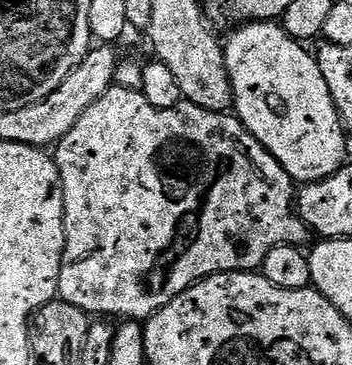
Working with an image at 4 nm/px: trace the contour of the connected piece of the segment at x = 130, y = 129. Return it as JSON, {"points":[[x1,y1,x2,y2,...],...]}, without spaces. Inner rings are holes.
{"points":[[112,85,102,98,95,100,95,104,87,108,87,112,83,112,83,116,79,116,75,128,71,128,71,132,67,132,67,136,63,136,57,143,55,161,61,177,65,213,65,247,59,268,57,292,60,301,75,304,75,308,90,316,108,316,110,319,117,318,116,320,148,320,158,310,171,304,175,296,179,296,197,282,210,278,212,274,256,271,263,264,267,252,271,252,271,248,304,247,305,241,311,238,310,229,295,209,293,177,277,163,271,152,263,148,263,144,259,144,259,140,255,140,255,136,251,136,248,128,229,112,211,112,184,100,171,108,155,108,140,90]]}

